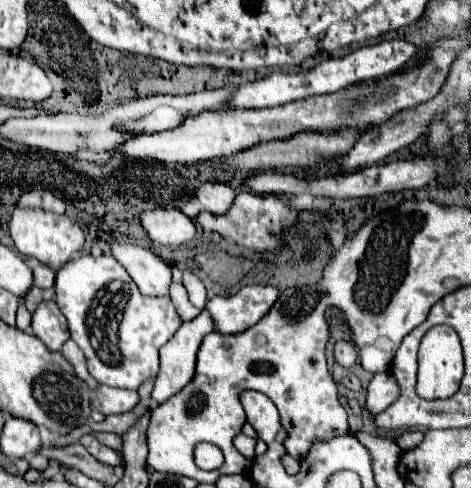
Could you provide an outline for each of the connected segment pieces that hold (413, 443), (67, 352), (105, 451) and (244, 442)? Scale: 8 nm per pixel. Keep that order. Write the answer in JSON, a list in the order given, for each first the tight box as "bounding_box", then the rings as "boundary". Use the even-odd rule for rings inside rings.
[{"bounding_box":[398,431,424,453],"boundary":[[[406,431],[406,433],[402,433],[402,437],[398,439],[398,445],[400,445],[400,449],[406,453],[408,449],[418,447],[420,441],[422,441],[422,437],[424,437],[422,431]]]},{"bounding_box":[63,339,96,391],"boundary":[[[71,339],[63,345],[63,355],[74,367],[76,375],[78,375],[82,381],[86,381],[92,391],[96,391],[96,381],[94,381],[94,379],[90,377],[90,373],[88,373],[85,357]]]},{"bounding_box":[80,433,122,467],"boundary":[[[94,433],[84,435],[84,437],[80,439],[80,443],[86,447],[86,451],[88,451],[94,459],[98,459],[98,461],[104,463],[104,465],[112,465],[112,467],[116,467],[116,465],[120,463],[120,459],[122,459],[122,455],[116,453],[114,449],[106,447],[106,445],[100,445],[100,443],[96,441]]]},{"bounding_box":[234,433,256,457],"boundary":[[[244,433],[234,437],[234,447],[244,455],[244,457],[254,457],[254,445],[256,441],[252,437],[246,437]]]}]

